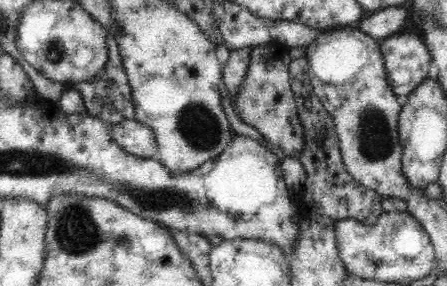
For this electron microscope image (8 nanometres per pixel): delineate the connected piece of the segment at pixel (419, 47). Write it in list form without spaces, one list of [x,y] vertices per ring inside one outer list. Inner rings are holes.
[[[409,33],[379,41],[379,50],[383,54],[391,88],[403,105],[407,103],[407,97],[411,95],[411,91],[429,78],[431,54],[427,50],[424,39]],[[397,69],[399,71],[407,69],[411,73],[411,80],[404,85],[397,85]]]

